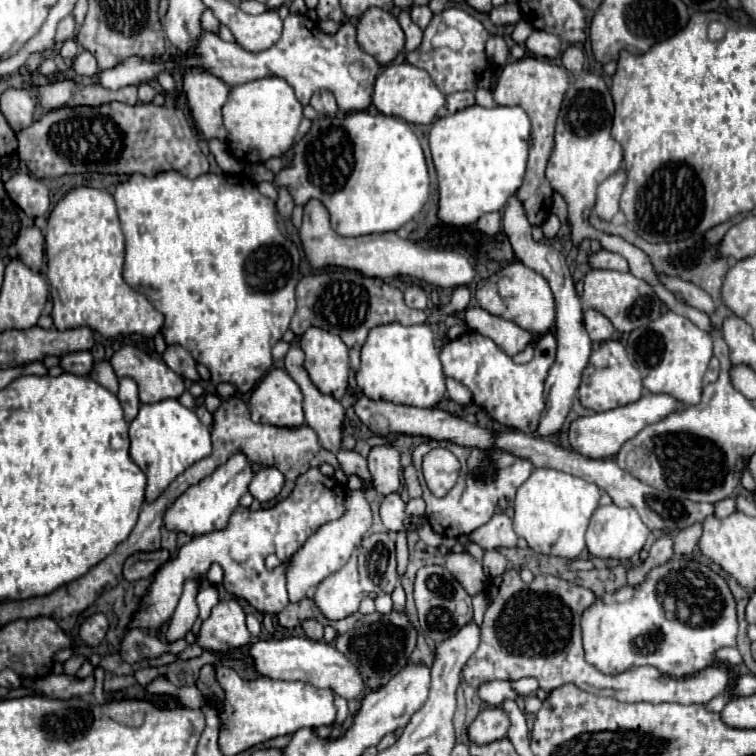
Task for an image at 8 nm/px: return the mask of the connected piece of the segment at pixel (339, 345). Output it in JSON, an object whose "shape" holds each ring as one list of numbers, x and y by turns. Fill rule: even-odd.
{"shape":[[308,328,300,336,300,348,306,354,304,368,314,386,322,394,342,398,348,388,348,348,342,338,322,328]]}

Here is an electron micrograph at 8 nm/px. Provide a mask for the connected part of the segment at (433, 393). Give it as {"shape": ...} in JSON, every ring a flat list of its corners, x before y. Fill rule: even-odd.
{"shape":[[394,322,372,328,366,344,362,346,356,382,358,388,372,400,386,400,418,408,436,406,444,398,446,386,438,350,434,346,434,334,428,324,402,326]]}

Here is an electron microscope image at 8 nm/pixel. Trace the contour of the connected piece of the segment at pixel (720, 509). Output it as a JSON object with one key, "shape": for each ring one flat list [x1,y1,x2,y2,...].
{"shape":[[724,498,724,500,720,500,720,502,716,502,716,516,718,518,726,518,726,516,730,516,732,512,736,512,736,500,734,498]]}

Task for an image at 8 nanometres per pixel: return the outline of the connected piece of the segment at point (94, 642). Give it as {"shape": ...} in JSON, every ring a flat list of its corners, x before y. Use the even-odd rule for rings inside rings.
{"shape":[[96,612,92,614,82,626,80,626,80,638,88,644,88,646,98,646,108,630,108,620,104,614]]}

